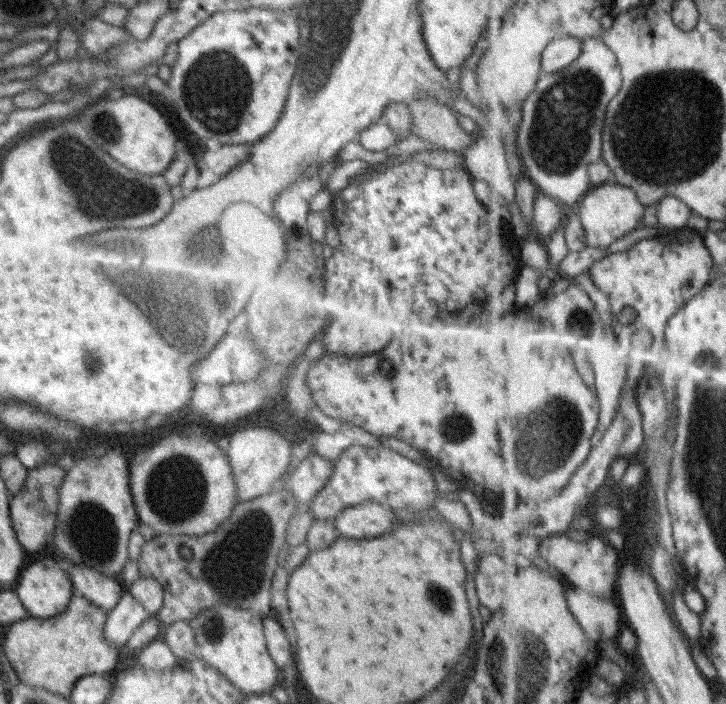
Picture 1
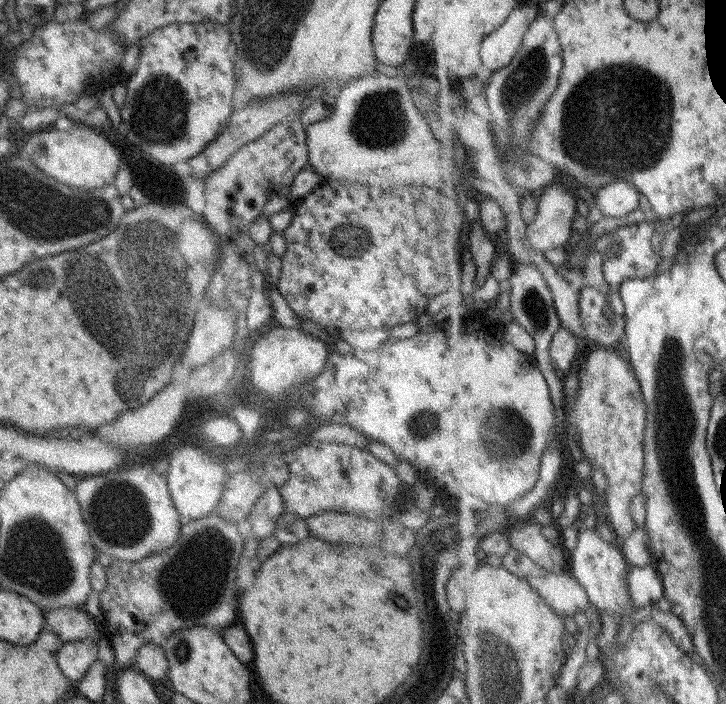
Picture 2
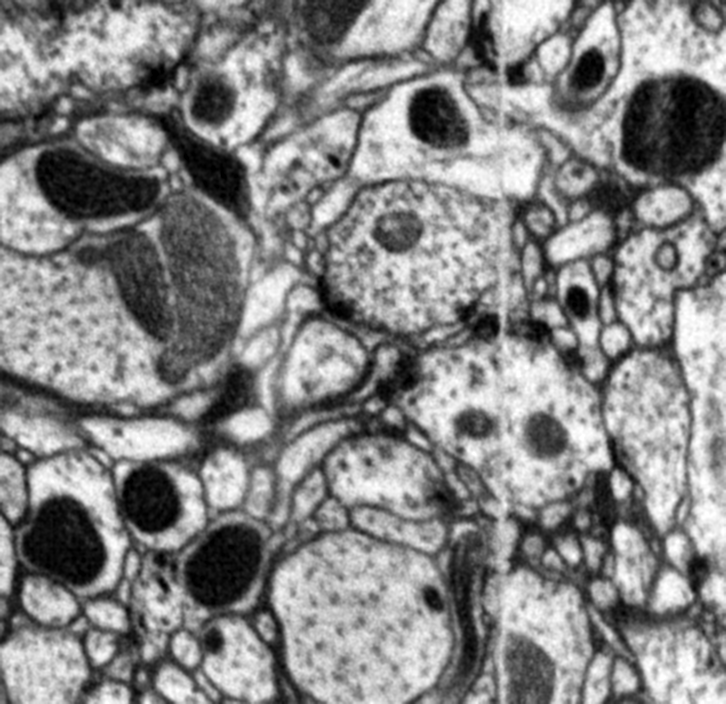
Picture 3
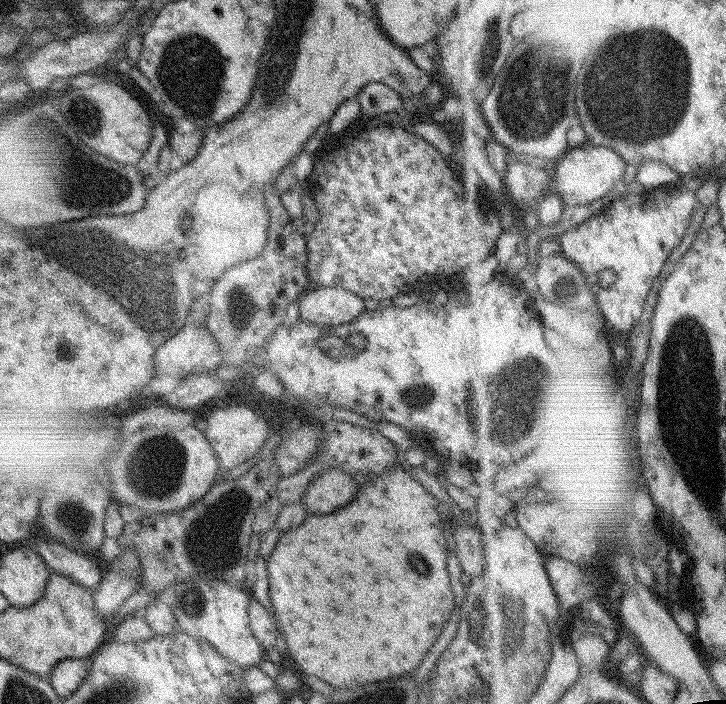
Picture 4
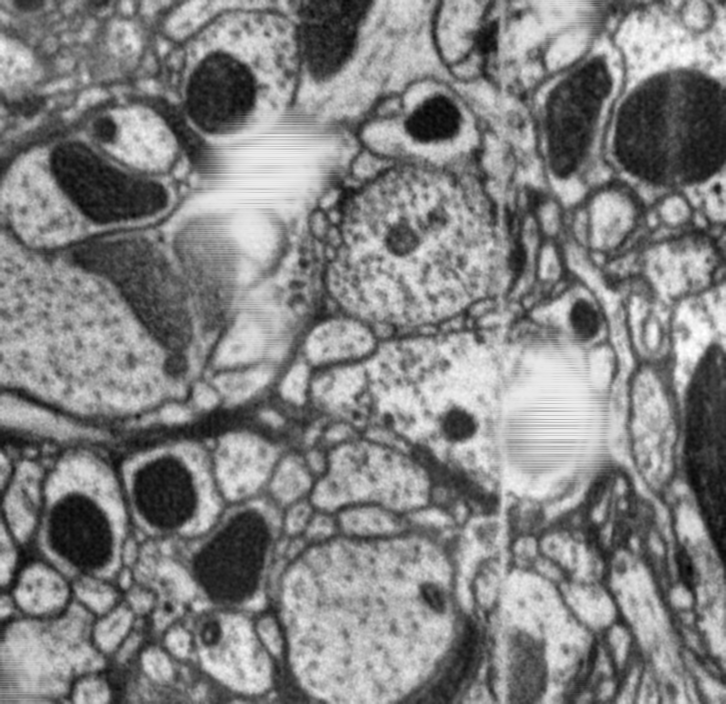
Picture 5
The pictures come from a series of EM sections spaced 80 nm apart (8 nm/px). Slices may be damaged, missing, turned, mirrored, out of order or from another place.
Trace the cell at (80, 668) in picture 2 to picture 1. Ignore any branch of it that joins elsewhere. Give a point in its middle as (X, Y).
(130, 613)

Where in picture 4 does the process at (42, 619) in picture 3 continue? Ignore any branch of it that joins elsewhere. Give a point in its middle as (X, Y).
(19, 573)

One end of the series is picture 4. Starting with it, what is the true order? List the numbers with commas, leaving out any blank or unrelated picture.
4, 1, 5, 2, 3

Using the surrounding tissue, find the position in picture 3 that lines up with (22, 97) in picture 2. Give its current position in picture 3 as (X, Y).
(80, 76)

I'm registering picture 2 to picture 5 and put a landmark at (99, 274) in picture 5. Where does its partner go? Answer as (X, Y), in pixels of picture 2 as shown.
(51, 294)

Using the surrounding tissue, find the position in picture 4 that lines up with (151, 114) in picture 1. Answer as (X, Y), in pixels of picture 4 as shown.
(122, 100)

